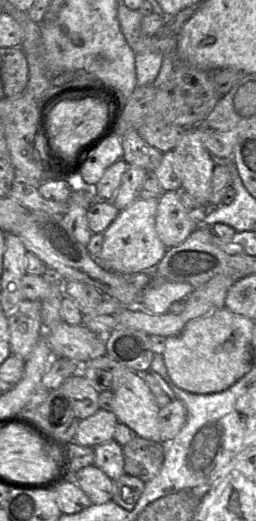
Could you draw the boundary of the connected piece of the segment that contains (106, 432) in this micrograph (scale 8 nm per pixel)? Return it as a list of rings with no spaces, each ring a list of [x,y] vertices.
[[[100,409],[78,421],[74,441],[82,446],[96,447],[113,440],[118,419],[112,411]]]

